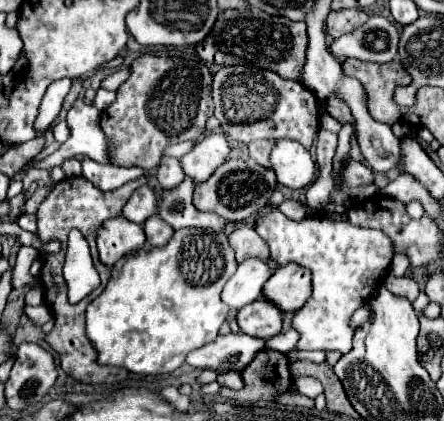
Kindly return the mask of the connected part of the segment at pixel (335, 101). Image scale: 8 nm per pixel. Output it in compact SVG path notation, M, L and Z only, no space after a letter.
M335 93L327 97L325 111L327 111L331 117L335 117L339 123L351 123L351 125L355 125L355 119L353 119L353 115L351 115L349 105L347 105L339 95L335 95Z

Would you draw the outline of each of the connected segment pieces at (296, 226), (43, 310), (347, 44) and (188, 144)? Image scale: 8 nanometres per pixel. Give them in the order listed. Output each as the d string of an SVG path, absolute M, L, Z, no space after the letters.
M281 211L269 213L269 217L259 217L255 229L269 245L271 259L277 261L277 265L297 263L309 267L313 275L313 295L293 317L293 329L301 335L297 349L347 353L353 339L349 317L369 299L377 277L387 273L395 253L393 241L385 233L363 229L349 221L335 221L325 215L293 221Z
M39 305L39 307L25 307L25 315L33 321L33 325L37 325L37 327L41 327L43 323L47 323L49 319L51 319L51 311L47 309L47 307L43 307L43 305Z
M373 15L361 29L335 39L329 51L339 59L359 59L371 63L389 63L397 57L399 29L385 17Z
M185 141L177 144L173 144L167 147L163 153L164 156L172 156L181 160L181 158L187 154L195 146L197 141Z

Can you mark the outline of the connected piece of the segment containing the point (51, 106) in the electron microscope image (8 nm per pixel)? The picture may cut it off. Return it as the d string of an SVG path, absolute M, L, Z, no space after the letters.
M59 79L53 81L41 101L41 109L39 109L39 117L37 117L37 131L43 135L45 129L57 119L59 111L61 111L61 103L65 99L65 95L71 89L71 79Z

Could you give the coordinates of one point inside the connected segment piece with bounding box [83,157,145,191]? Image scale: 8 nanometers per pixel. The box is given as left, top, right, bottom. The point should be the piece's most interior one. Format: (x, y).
(106, 176)

